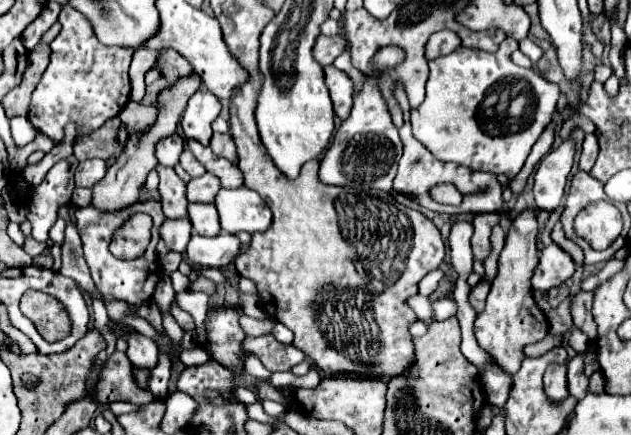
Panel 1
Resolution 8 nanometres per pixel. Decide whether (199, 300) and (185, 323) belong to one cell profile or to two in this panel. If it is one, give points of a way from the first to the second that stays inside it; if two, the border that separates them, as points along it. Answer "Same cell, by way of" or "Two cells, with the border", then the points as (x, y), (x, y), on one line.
Two cells, with the border (176, 299), (180, 309), (187, 311), (193, 317), (195, 323), (195, 330)

